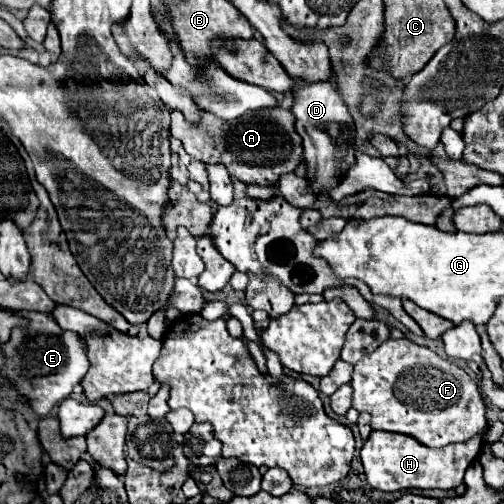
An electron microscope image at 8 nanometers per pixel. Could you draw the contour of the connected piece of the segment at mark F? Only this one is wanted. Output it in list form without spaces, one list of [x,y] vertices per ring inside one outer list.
[[[408,338],[386,340],[378,350],[354,364],[352,408],[372,414],[374,430],[414,436],[430,448],[464,442],[486,428],[486,406],[476,382],[456,364],[442,360]]]

